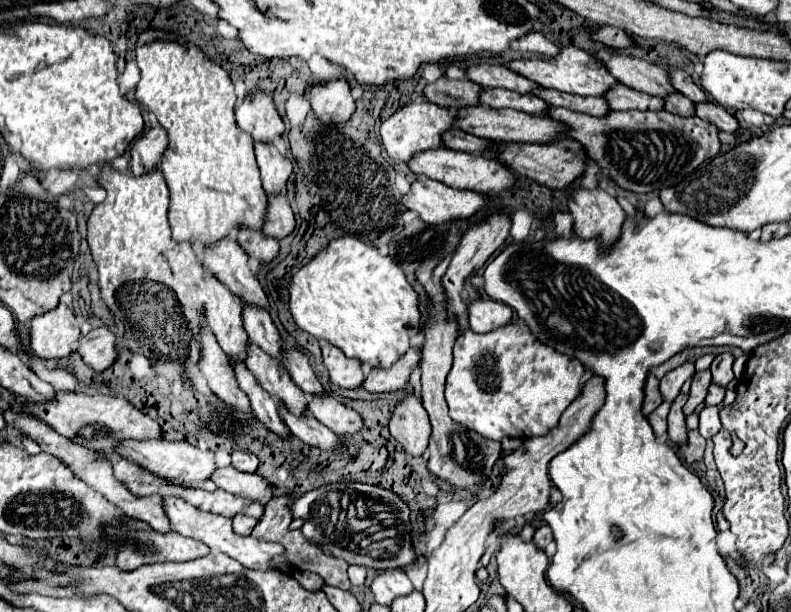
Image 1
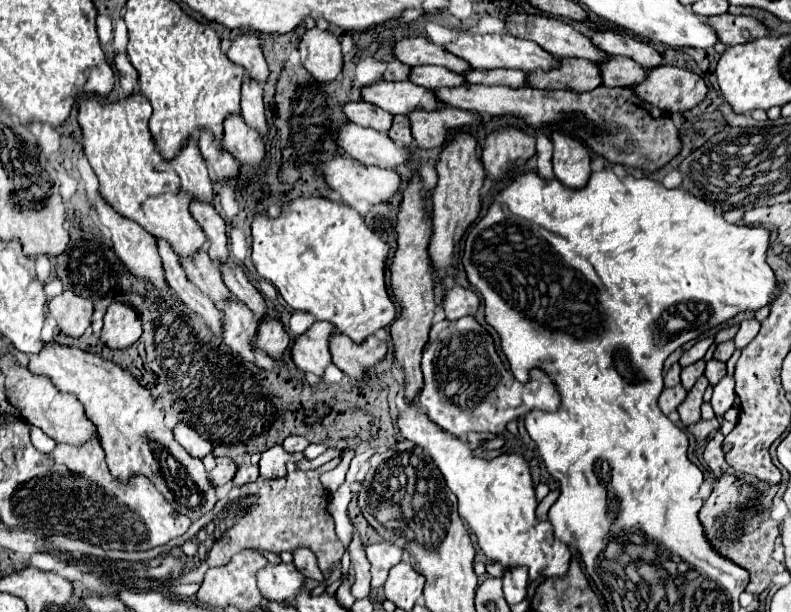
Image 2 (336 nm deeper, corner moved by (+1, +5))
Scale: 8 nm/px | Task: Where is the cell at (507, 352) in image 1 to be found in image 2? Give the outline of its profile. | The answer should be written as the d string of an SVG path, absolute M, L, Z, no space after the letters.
M464 316L456 322L440 320L432 326L430 340L422 354L422 374L424 388L418 398L420 404L428 410L432 422L458 438L464 438L468 432L502 434L508 422L520 420L532 410L558 410L562 402L558 388L540 368L530 370L528 382L518 382L502 364L494 348L494 338L474 316Z

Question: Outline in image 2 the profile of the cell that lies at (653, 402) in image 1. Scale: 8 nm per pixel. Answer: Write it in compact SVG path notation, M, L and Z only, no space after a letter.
M672 364L670 370L664 374L664 388L676 386L676 384L680 384L680 366Z

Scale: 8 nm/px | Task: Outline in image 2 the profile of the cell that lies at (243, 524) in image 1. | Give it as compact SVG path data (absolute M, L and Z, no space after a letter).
M240 466L236 476L232 478L232 484L234 486L244 486L244 484L254 482L256 476L258 476L258 466Z

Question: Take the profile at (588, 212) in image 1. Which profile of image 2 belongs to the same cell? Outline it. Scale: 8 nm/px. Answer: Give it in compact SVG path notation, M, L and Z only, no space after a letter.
M552 134L554 144L554 176L568 188L584 188L592 168L590 168L590 152L578 142L564 134Z

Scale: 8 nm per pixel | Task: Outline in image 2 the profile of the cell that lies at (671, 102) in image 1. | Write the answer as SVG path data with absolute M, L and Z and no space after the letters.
M610 56L600 64L600 68L606 86L636 86L642 84L648 76L648 70L644 66L640 66L632 58L622 56Z

